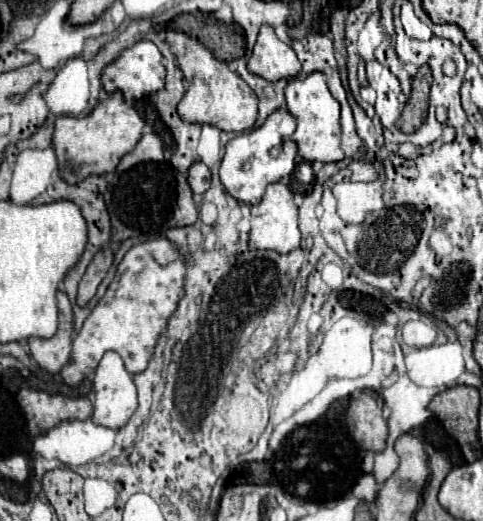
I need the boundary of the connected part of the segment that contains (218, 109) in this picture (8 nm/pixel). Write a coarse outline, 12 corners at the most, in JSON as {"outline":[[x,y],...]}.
{"outline":[[167,31],[185,75],[179,117],[221,131],[257,121],[257,95],[197,39]]}

